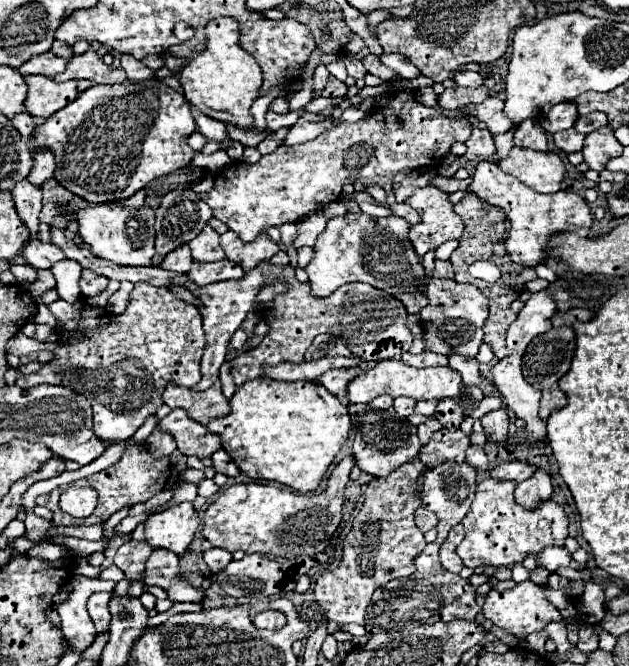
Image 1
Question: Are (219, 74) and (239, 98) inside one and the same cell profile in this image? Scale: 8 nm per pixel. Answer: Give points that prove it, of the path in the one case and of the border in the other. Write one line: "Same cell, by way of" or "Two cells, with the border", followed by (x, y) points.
Same cell, by way of (230, 87)

